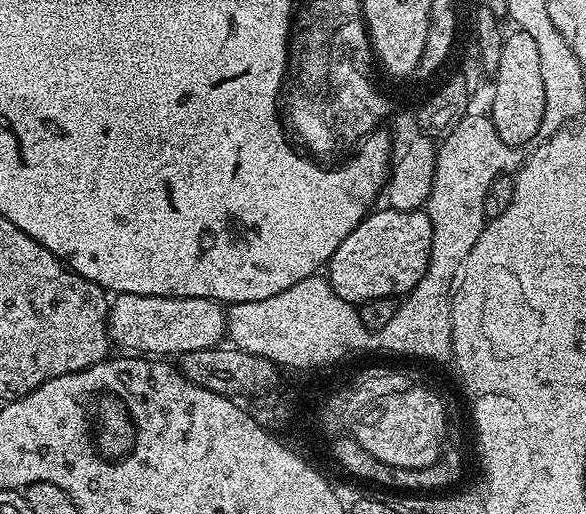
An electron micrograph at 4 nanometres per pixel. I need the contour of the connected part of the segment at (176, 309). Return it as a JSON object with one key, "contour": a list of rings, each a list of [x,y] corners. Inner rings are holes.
{"contour":[[[120,295],[110,300],[107,313],[107,329],[112,344],[124,347],[124,352],[138,353],[143,357],[181,357],[197,349],[209,349],[222,344],[227,333],[227,312],[224,304],[201,297],[177,297],[176,295]]]}

